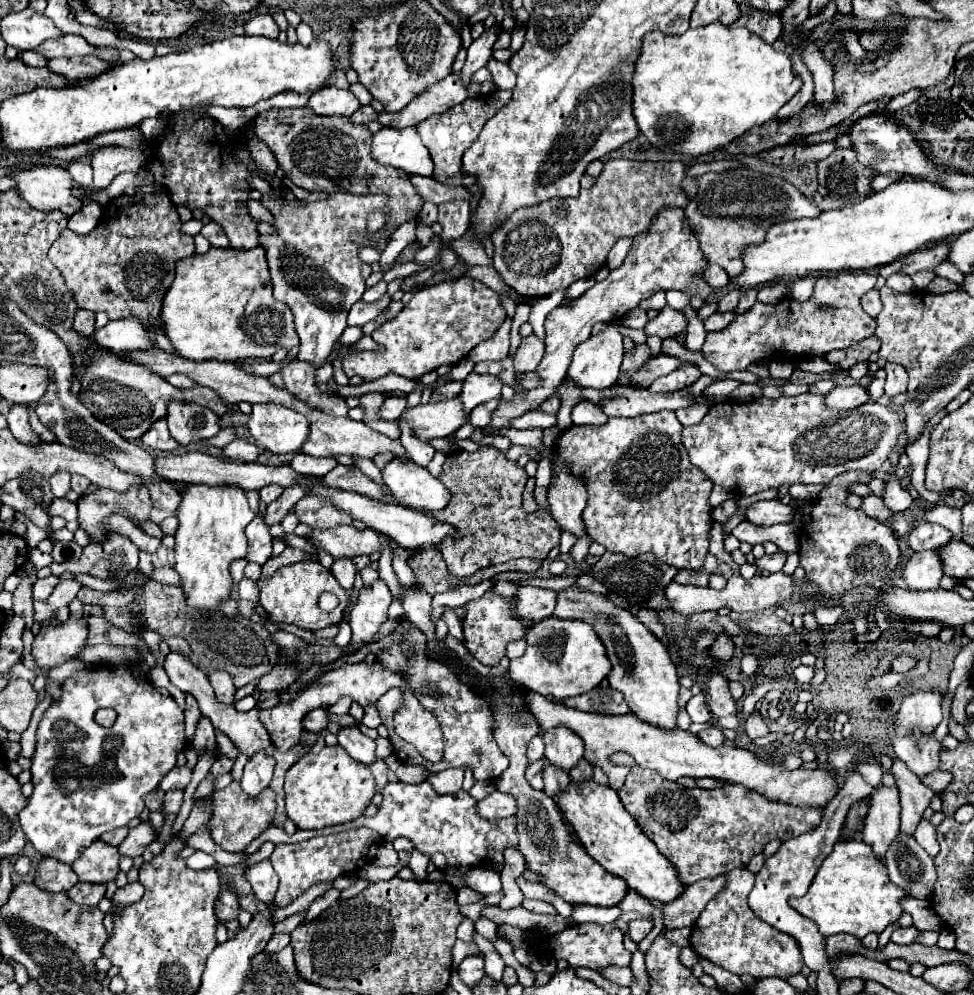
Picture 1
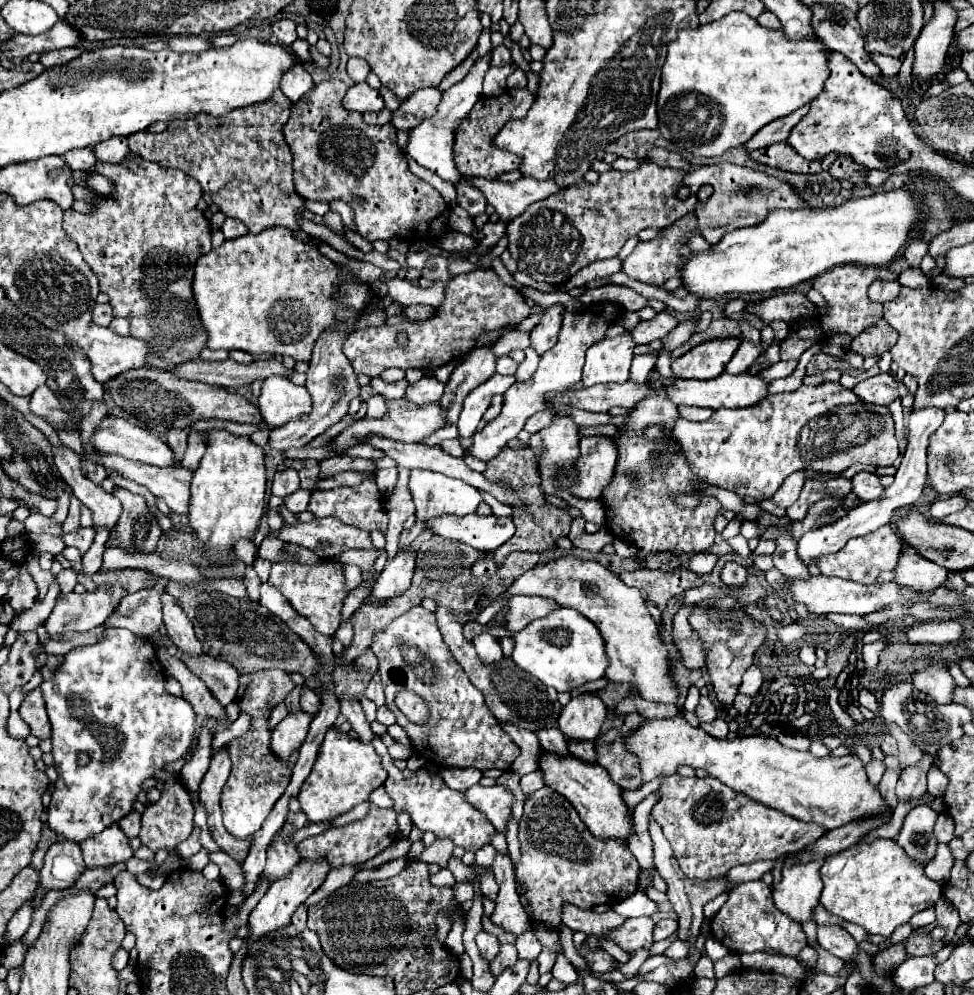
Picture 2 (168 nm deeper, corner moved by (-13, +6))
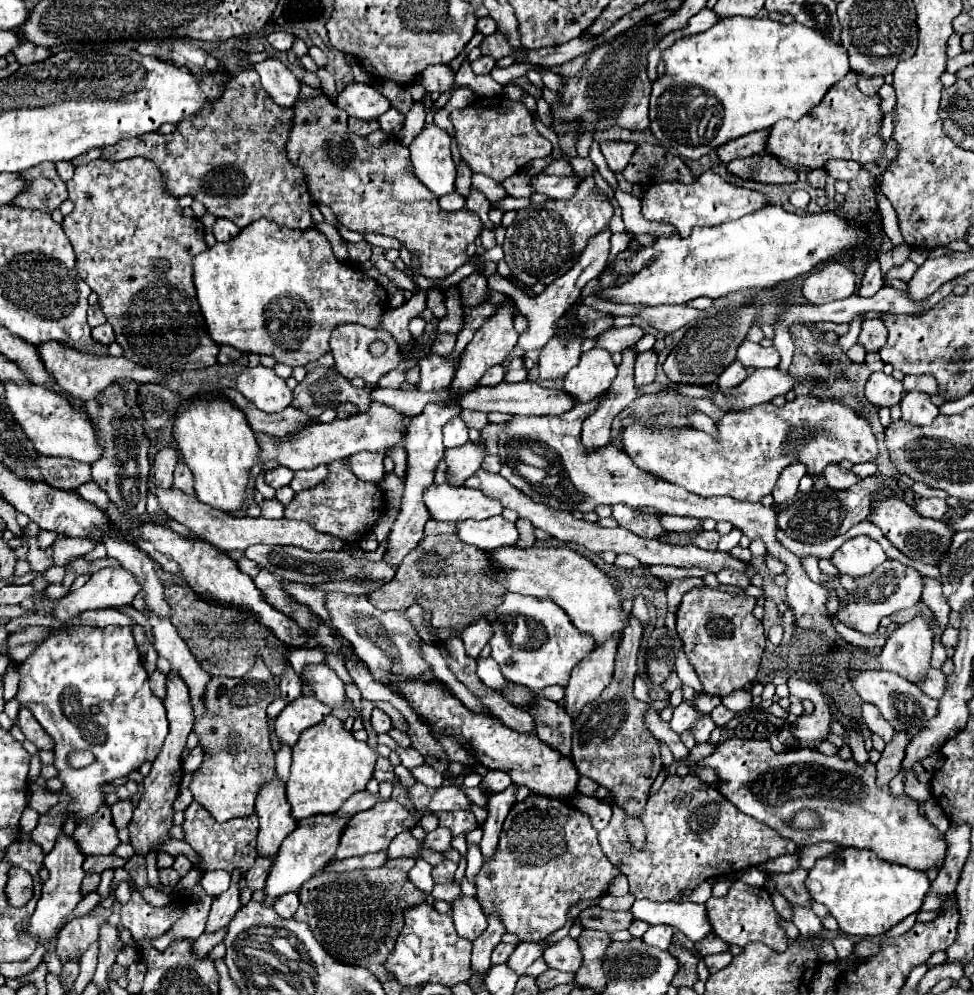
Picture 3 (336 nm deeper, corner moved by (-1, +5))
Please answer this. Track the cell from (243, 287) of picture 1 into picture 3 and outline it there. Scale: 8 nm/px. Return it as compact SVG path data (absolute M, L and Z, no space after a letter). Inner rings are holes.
M255 220L253 224L245 226L233 240L229 242L217 242L213 248L201 252L199 256L193 258L193 270L195 270L195 288L197 288L197 300L201 306L201 312L205 316L207 322L207 330L209 336L213 340L217 340L217 344L229 344L241 352L255 352L255 354L269 354L273 356L277 362L287 364L287 366L307 366L309 362L315 362L317 358L321 358L323 354L329 352L329 334L335 326L343 324L343 322L357 322L363 324L367 328L381 328L381 318L387 312L387 290L373 280L371 276L367 276L363 270L359 270L353 264L347 262L339 262L333 252L331 252L331 244L325 238L323 232L319 232L317 228L309 228L309 230L293 230L293 228L281 228L277 224L273 224L271 220Z

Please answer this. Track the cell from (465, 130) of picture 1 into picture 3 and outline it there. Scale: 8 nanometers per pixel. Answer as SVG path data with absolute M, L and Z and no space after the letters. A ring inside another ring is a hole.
M507 96L477 98L463 110L453 110L449 118L455 126L461 158L471 166L473 172L485 174L495 182L503 182L515 172L523 172L531 160L551 154L551 142L537 132L525 104L513 102Z

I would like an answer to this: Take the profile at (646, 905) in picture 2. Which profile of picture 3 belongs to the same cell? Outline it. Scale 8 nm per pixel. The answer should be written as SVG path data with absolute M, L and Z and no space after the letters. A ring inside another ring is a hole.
M635 900L631 912L635 918L645 920L649 924L669 924L683 932L691 942L701 942L711 932L705 904L695 904L687 900Z

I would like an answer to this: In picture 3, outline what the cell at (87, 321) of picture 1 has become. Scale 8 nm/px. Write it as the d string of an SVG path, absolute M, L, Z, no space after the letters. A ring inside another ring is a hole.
M95 304L95 306L89 306L89 312L87 312L87 322L91 326L99 326L99 324L105 324L105 314L101 312L101 306Z

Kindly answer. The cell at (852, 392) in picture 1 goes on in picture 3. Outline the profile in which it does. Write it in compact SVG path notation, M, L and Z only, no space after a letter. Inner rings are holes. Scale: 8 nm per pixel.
M873 372L867 386L865 386L865 398L875 406L895 406L903 398L903 384L895 380L893 376L887 376L885 372Z

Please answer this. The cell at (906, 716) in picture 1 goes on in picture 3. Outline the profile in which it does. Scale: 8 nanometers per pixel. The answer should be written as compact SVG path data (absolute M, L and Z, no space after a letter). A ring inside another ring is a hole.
M917 616L917 618L897 626L893 630L893 634L887 638L887 644L879 656L875 656L871 660L853 660L851 666L857 670L891 670L911 682L919 682L921 678L925 678L927 670L931 668L929 658L931 658L931 650L933 650L933 632L929 626L931 626L931 620L927 620L923 616Z

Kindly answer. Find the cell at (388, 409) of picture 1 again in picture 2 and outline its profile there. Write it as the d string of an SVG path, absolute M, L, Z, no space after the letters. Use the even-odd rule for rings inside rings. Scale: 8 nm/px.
M423 377L417 383L411 383L407 387L405 399L409 399L411 403L417 405L429 405L429 403L437 403L443 395L445 385L439 383L435 377Z

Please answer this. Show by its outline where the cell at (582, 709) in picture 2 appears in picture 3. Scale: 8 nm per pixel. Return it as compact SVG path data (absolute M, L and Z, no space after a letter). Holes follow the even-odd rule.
M617 636L617 640L607 640L607 644L595 646L591 656L573 668L569 686L565 688L565 710L573 718L613 680L613 662L619 640L621 636Z

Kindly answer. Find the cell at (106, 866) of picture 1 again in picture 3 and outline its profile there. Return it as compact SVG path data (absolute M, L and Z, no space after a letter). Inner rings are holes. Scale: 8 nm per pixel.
M101 804L99 812L89 816L89 820L81 820L77 824L73 838L77 840L83 854L111 854L117 844L117 830L113 826L111 808L107 804Z

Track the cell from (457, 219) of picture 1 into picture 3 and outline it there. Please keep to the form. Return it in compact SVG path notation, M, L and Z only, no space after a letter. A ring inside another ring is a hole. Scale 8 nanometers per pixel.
M461 160L459 162L459 166L457 166L457 192L461 194L461 196L467 196L469 194L469 188L471 188L471 168Z

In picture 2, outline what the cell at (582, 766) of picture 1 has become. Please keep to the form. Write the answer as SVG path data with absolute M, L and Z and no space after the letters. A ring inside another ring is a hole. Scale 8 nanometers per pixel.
M583 741L583 743L569 743L569 753L585 763L597 763L597 751L593 741Z

